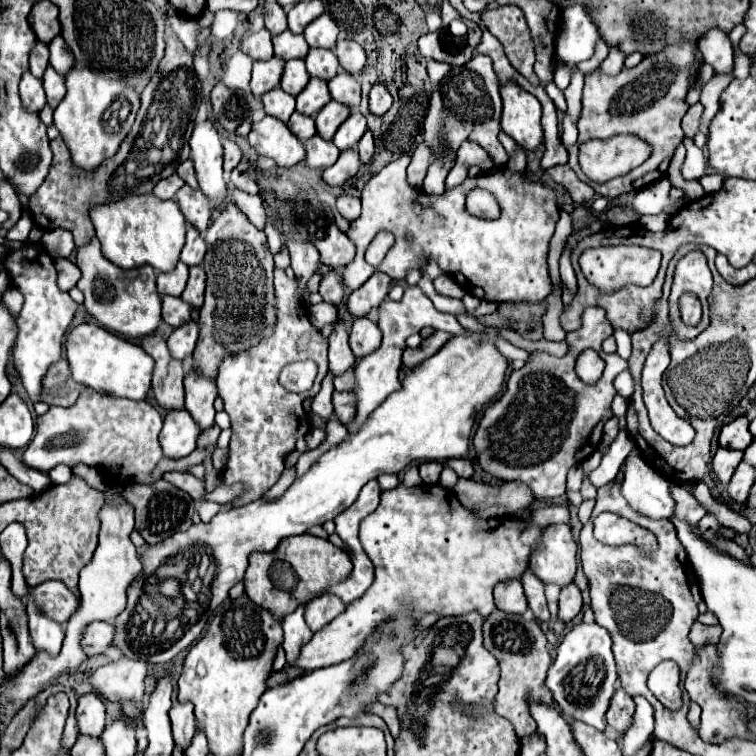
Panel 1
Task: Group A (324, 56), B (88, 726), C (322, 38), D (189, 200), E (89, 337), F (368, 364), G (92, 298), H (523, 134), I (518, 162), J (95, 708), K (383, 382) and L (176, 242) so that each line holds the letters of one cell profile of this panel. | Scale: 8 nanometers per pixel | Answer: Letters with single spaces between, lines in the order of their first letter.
A
B J
C
D
E
F K
G
H
I
L

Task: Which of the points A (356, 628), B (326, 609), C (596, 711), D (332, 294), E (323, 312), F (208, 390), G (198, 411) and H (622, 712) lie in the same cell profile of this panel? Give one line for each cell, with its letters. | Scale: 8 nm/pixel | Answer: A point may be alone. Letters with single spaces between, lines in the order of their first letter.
A
B
C
D
E
F G
H

